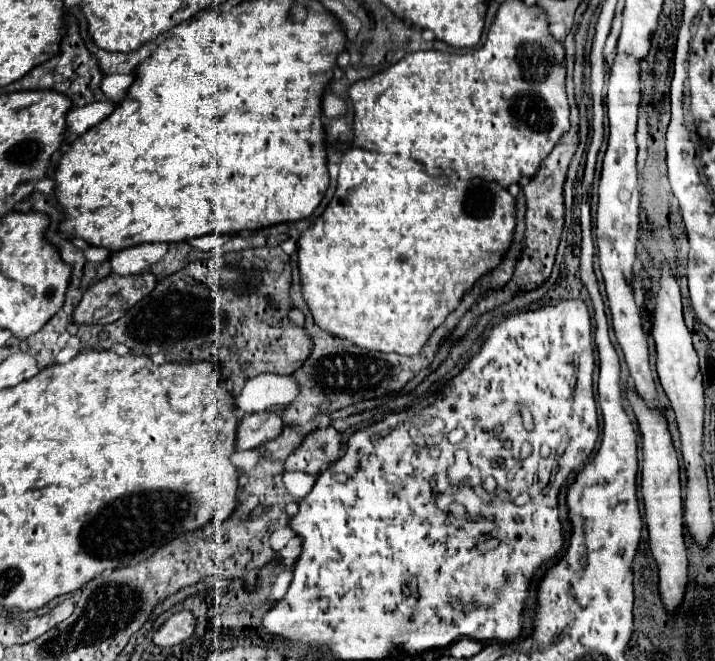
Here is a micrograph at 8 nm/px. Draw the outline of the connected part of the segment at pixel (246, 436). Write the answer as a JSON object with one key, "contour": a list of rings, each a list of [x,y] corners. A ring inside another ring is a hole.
{"contour":[[[276,413],[250,415],[240,419],[236,429],[236,451],[256,449],[262,443],[274,439],[278,431],[282,431],[282,419]]]}

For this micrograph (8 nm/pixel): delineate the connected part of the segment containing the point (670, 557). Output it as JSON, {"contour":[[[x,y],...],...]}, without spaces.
{"contour":[[[634,389],[628,393],[630,405],[638,417],[640,433],[642,433],[642,497],[644,497],[644,509],[646,509],[646,525],[648,525],[648,543],[652,549],[652,555],[658,563],[660,571],[660,591],[662,599],[666,599],[666,607],[674,611],[678,607],[678,599],[682,599],[682,587],[686,587],[686,547],[684,547],[684,509],[680,499],[680,477],[678,477],[678,455],[674,451],[670,433],[666,429],[666,419],[660,415],[654,415],[638,399]]]}

